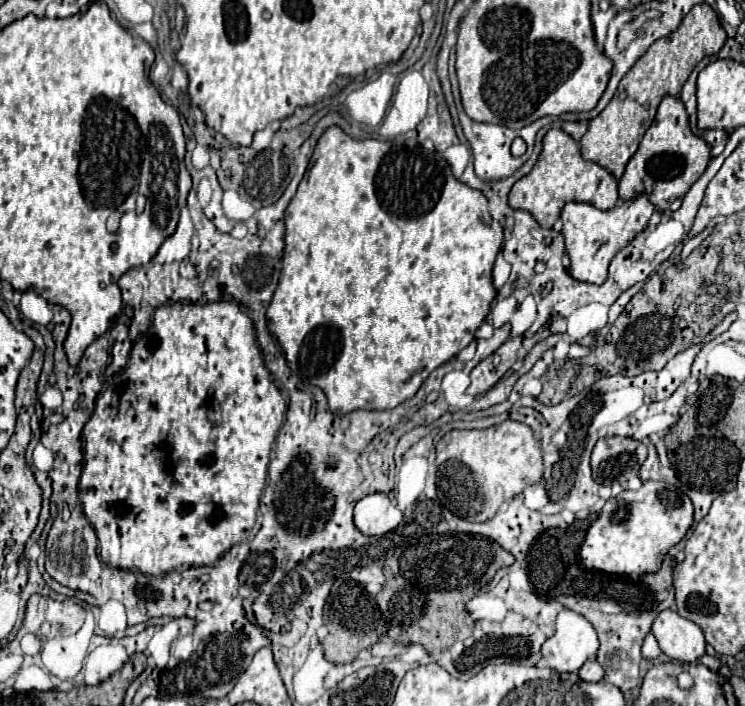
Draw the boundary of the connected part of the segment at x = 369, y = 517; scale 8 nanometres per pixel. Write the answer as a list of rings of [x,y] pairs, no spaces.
[[[372,493],[354,507],[354,523],[364,535],[386,535],[402,521],[402,511],[386,493]]]

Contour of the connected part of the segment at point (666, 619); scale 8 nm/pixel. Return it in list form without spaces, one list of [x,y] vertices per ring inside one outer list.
[[[660,611],[652,623],[652,633],[660,643],[660,649],[680,663],[696,663],[706,653],[706,641],[702,629],[680,617],[676,611]]]

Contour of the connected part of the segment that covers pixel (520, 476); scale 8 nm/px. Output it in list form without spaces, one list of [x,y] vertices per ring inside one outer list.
[[[504,421],[488,429],[448,431],[436,445],[438,499],[466,521],[488,521],[498,507],[522,493],[526,485],[542,481],[542,447],[534,431],[520,421]]]

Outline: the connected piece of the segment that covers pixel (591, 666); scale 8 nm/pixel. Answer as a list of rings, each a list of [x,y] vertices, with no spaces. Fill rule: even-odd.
[[[588,659],[588,661],[582,665],[582,669],[580,669],[578,675],[580,675],[584,681],[602,681],[604,669],[600,667],[600,663],[598,663],[596,659]]]

